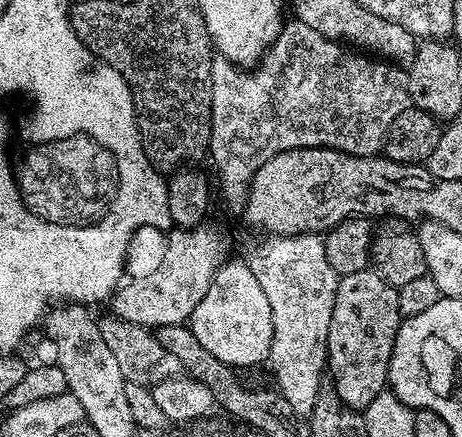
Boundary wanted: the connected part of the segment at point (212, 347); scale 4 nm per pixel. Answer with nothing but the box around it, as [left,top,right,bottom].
[190,261,274,369]

